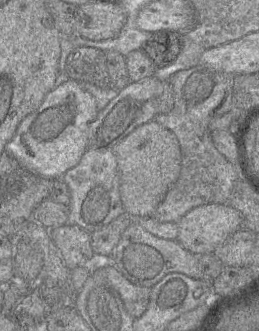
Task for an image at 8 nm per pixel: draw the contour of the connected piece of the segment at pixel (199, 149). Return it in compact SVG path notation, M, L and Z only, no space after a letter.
M197 64L176 72L169 83L174 95L174 106L167 114L157 114L154 120L176 135L181 150L181 171L152 218L160 222L177 223L195 207L228 203L238 173L233 164L216 149L209 130L213 116L223 115L232 108L232 75Z

